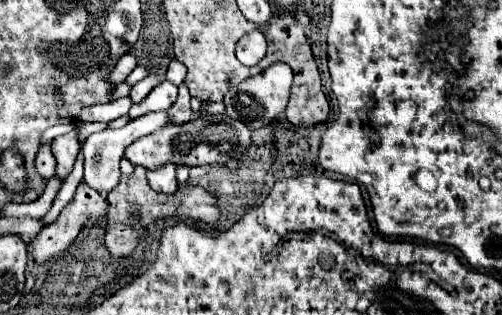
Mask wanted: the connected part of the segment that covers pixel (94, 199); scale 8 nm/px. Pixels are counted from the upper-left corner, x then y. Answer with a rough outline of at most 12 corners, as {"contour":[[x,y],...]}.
{"contour":[[85,182],[29,244],[35,262],[59,256],[89,218],[109,210]]}

